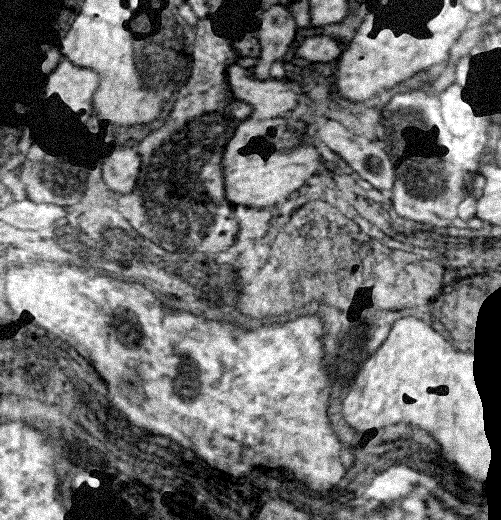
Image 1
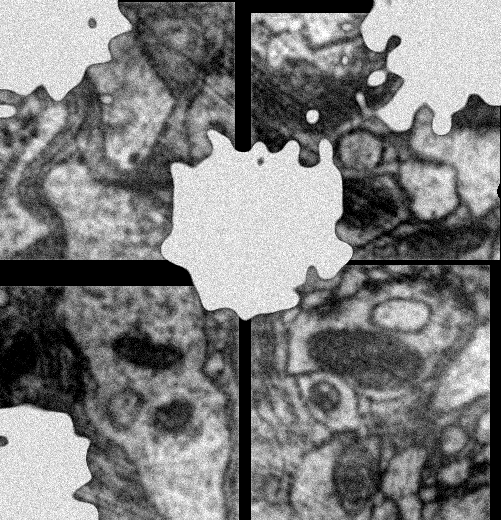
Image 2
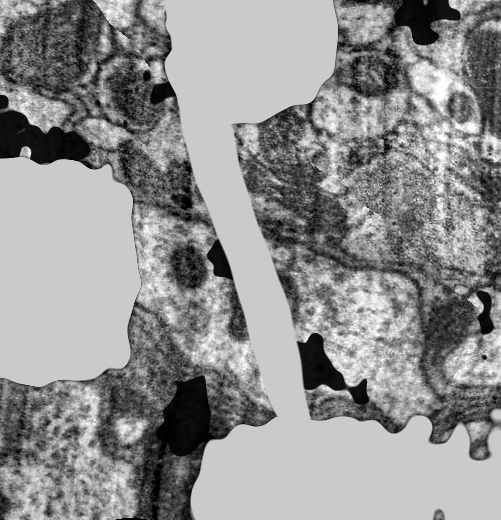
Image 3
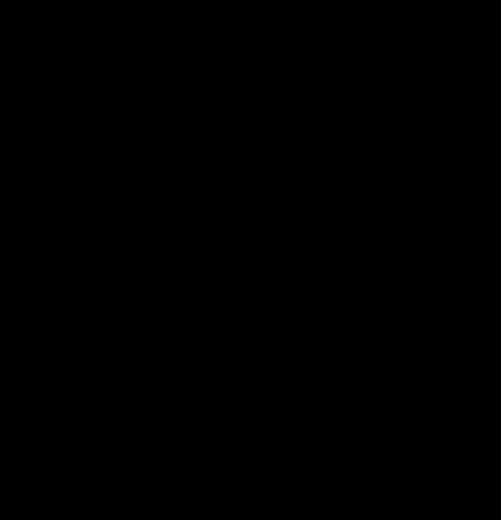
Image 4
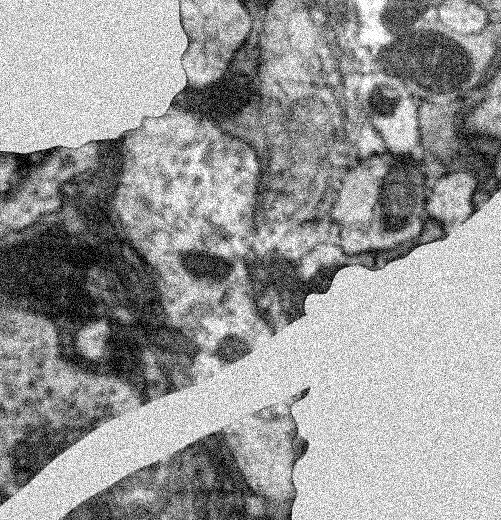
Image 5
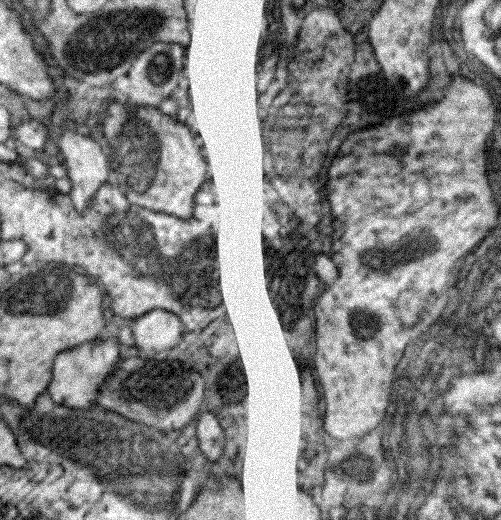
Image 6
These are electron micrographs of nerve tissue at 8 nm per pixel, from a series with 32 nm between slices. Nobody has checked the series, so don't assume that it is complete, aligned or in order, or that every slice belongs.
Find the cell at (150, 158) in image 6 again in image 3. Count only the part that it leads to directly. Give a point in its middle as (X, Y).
(356, 96)

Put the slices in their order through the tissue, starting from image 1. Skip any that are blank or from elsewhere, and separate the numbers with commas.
1, 3, 5, 2, 6

